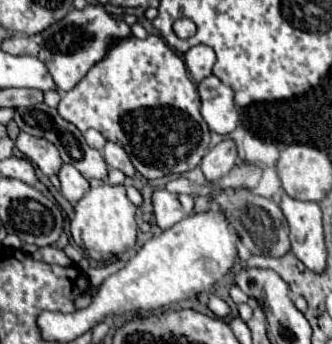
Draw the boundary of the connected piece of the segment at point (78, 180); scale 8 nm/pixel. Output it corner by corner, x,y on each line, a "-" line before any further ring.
71,165
61,167
59,181
61,181
61,193
71,205
75,205
89,191
87,179
77,169
71,169

